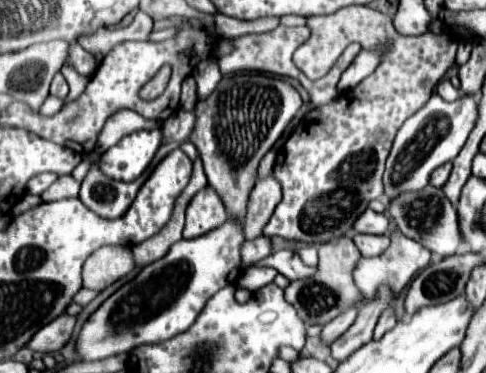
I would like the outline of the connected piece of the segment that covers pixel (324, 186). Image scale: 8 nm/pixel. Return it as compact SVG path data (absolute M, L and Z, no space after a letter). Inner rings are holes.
M374 25L374 27L386 29L384 33L380 33L380 31L378 31L378 33L372 33L372 35L378 39L378 41L374 41L374 43L380 43L380 39L384 39L384 37L392 41L390 51L384 55L384 59L382 59L382 63L378 65L378 69L376 69L372 75L368 75L364 81L360 81L356 87L352 87L352 89L348 89L348 91L342 91L342 93L336 97L336 101L332 101L332 105L324 105L324 109L312 109L312 111L308 111L308 113L304 115L304 119L300 121L300 125L292 131L290 139L288 139L288 141L282 145L282 149L278 151L276 165L274 165L274 177L276 177L276 181L282 185L282 201L278 203L278 207L276 207L276 211L274 211L274 215L272 215L272 219L270 219L268 225L264 227L264 235L270 235L270 237L280 235L280 237L284 237L284 239L302 241L302 243L328 243L328 241L336 241L338 237L346 235L346 233L352 229L352 225L354 225L354 221L358 219L358 215L364 213L364 209L368 207L368 203L370 203L372 199L380 199L380 197L384 195L384 185L382 185L384 161L386 161L386 157L388 157L388 153L390 153L390 147L392 147L392 141L394 141L396 131L400 129L400 125L402 125L410 115L414 115L414 113L420 109L420 105L424 105L424 103L430 99L430 95L434 93L436 83L446 75L448 67L454 65L458 41L456 41L450 33L442 33L442 35L424 33L424 35L412 35L412 37L408 37L408 35L398 35L392 25Z

